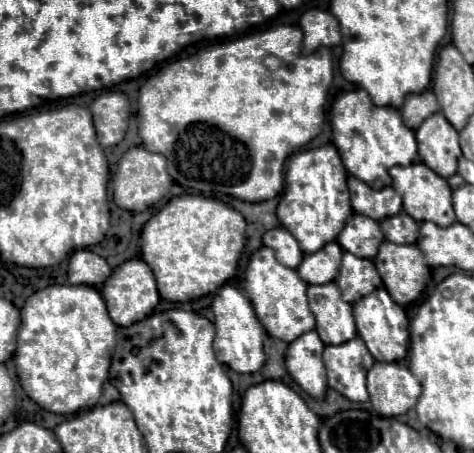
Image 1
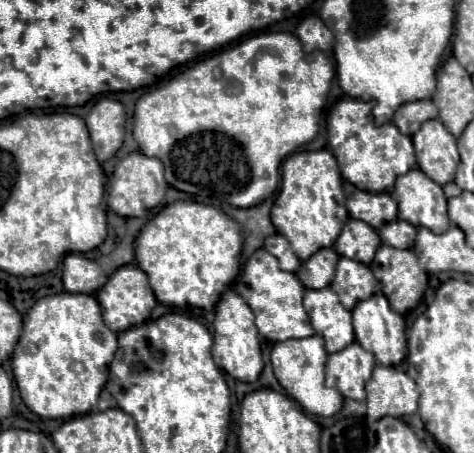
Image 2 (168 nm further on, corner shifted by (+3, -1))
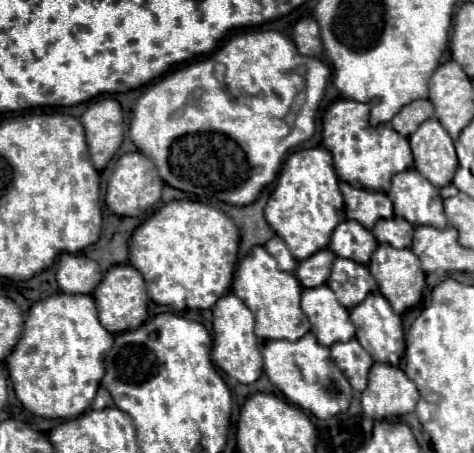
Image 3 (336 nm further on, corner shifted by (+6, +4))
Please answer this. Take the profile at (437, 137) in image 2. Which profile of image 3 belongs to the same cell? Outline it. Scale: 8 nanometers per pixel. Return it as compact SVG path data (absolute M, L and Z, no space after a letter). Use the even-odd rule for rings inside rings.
M424 121L408 139L414 153L414 167L434 187L450 185L458 167L458 157L454 151L452 137L440 125L440 121Z

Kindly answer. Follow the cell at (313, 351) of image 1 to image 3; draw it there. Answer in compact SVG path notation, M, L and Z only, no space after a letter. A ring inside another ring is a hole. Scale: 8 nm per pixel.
M306 333L298 341L266 341L264 345L264 373L284 397L318 419L330 419L348 409L354 393L342 371L330 359L330 349L320 345L314 333Z

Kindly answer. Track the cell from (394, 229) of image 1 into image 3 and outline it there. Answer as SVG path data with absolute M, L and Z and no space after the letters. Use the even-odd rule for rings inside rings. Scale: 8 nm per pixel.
M392 217L386 221L378 221L378 225L374 225L372 233L378 239L378 243L388 243L392 247L404 249L404 247L412 245L414 227L402 217Z

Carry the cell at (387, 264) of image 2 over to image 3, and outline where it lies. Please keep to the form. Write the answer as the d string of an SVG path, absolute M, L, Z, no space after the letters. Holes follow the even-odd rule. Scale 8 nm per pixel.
M378 245L378 249L374 251L374 257L368 263L368 269L370 269L372 277L376 279L380 293L390 301L390 305L396 313L404 313L406 309L414 307L420 301L426 275L420 269L418 257L414 257L414 253L410 249L394 249L392 245Z

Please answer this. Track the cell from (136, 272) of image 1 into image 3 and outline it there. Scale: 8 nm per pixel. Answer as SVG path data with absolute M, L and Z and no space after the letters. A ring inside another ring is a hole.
M114 265L112 269L108 269L98 289L94 289L92 297L98 307L100 323L110 333L122 333L122 331L136 329L138 325L144 323L148 315L148 295L146 295L144 279L132 265Z

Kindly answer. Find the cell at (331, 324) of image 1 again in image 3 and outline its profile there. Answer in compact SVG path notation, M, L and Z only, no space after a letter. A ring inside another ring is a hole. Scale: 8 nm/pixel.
M328 285L302 291L302 311L312 323L312 333L320 345L334 345L354 337L354 325L348 319L348 309L338 303Z

